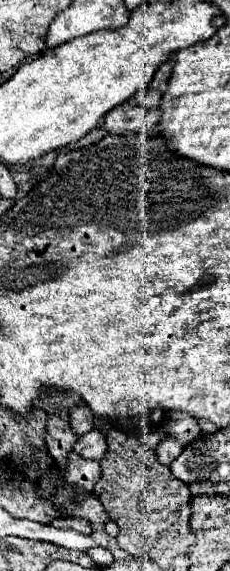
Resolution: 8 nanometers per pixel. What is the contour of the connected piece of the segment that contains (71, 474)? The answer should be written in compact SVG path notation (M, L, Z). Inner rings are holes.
M71 453L71 465L67 467L65 475L67 475L65 479L71 485L79 485L83 487L83 491L93 491L93 485L101 477L101 467L99 467L99 461L89 461Z

